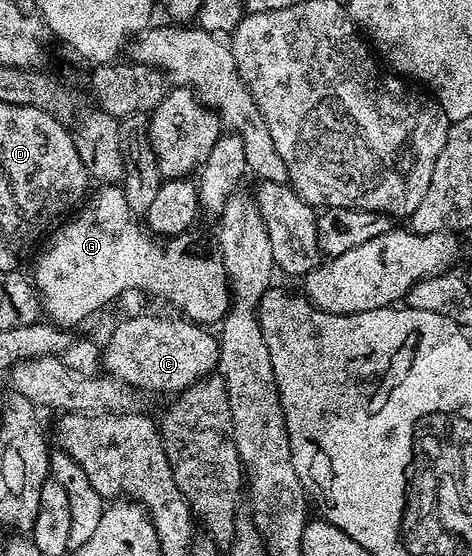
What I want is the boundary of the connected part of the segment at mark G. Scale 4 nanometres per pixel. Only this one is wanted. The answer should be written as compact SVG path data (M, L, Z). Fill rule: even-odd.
M106 183L99 189L102 190L91 192L81 208L49 234L46 250L34 265L32 280L43 314L59 327L71 327L116 300L125 289L139 289L154 297L167 297L183 318L203 327L221 322L232 300L221 257L212 253L210 257L189 232L169 240L159 239L133 221L117 184Z

